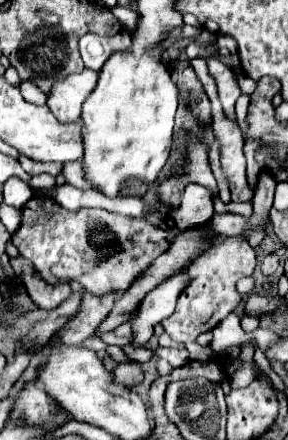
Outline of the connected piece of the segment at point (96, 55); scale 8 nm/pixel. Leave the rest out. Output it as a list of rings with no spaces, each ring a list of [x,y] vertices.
[[[121,31],[113,37],[99,37],[99,35],[83,35],[79,39],[79,49],[83,63],[89,69],[99,71],[103,63],[115,53],[115,51],[127,51],[133,45],[131,31]]]

